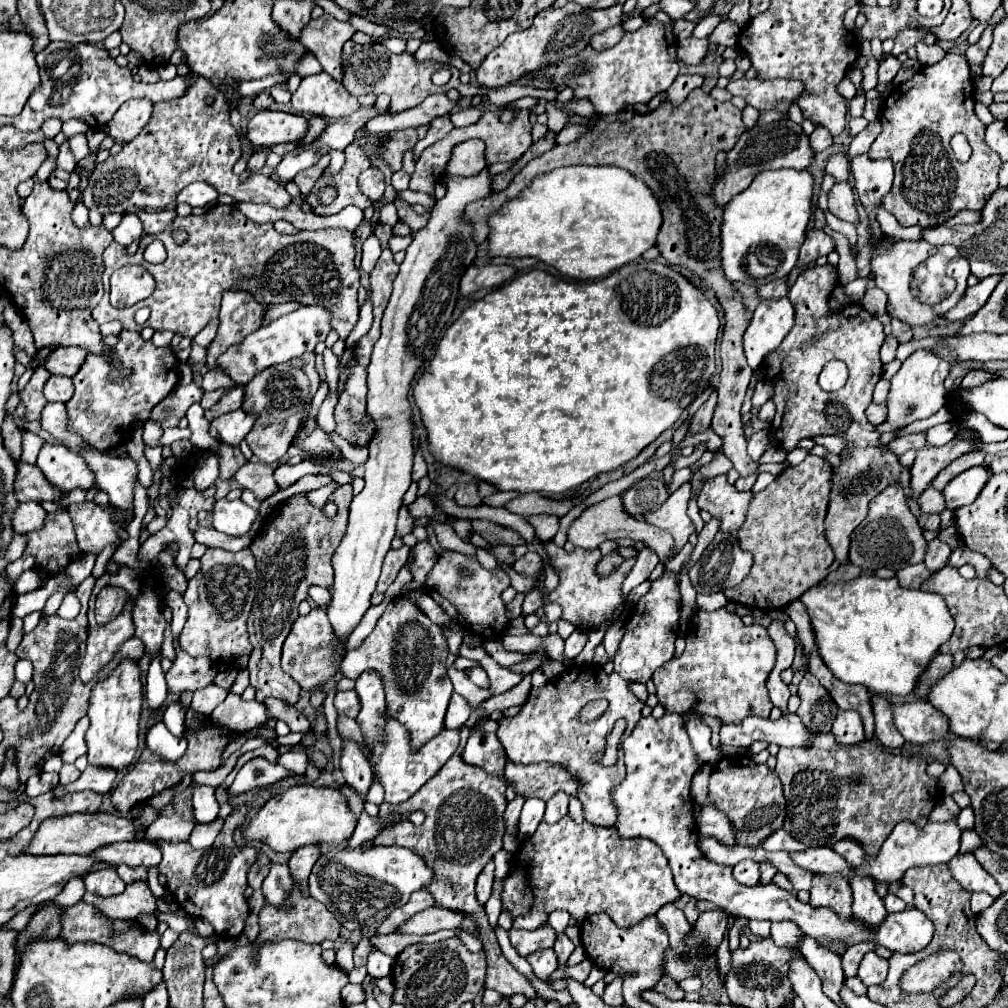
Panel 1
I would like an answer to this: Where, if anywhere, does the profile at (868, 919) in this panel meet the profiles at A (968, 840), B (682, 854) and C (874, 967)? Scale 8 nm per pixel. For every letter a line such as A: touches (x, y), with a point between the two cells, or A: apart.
A: apart
B: touches (868, 927)
C: apart

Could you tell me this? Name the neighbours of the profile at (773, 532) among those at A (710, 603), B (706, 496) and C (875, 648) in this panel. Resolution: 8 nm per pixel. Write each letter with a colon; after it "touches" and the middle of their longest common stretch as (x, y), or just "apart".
A: touches (726, 596)
B: touches (745, 514)
C: touches (809, 588)

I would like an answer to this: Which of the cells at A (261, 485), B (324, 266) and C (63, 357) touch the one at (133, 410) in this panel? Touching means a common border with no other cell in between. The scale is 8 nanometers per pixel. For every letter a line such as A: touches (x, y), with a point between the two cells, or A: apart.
A: apart
B: touches (130, 330)
C: touches (80, 366)

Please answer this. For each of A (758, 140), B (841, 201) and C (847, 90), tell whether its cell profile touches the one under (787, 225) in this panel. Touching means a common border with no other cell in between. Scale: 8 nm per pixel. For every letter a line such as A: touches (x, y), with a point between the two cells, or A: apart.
A: touches (762, 172)
B: apart
C: apart

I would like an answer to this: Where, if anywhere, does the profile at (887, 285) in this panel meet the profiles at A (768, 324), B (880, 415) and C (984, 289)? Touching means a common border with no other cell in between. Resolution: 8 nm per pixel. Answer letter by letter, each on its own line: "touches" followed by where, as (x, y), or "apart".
A: apart
B: apart
C: touches (956, 304)

